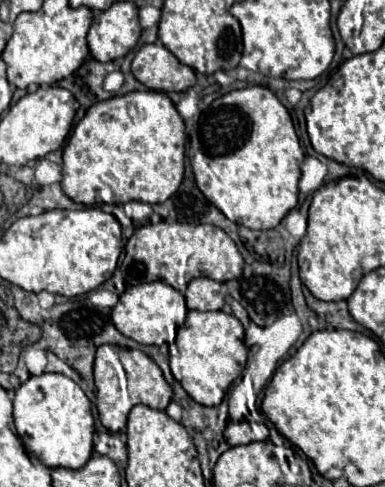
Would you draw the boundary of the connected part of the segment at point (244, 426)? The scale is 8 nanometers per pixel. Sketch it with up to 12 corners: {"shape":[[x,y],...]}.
{"shape":[[229,423],[229,445],[265,441],[269,429],[262,423]]}

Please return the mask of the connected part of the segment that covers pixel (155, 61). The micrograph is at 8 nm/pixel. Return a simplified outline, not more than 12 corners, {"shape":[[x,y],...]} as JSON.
{"shape":[[161,43],[143,45],[131,71],[155,91],[187,91],[195,71]]}

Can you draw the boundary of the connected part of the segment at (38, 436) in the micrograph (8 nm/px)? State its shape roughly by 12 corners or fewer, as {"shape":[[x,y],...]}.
{"shape":[[61,373],[13,399],[19,439],[47,467],[93,453],[91,401]]}

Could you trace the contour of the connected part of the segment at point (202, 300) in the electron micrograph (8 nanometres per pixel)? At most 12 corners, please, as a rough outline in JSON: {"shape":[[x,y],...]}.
{"shape":[[193,279],[185,301],[189,311],[219,311],[221,283]]}

